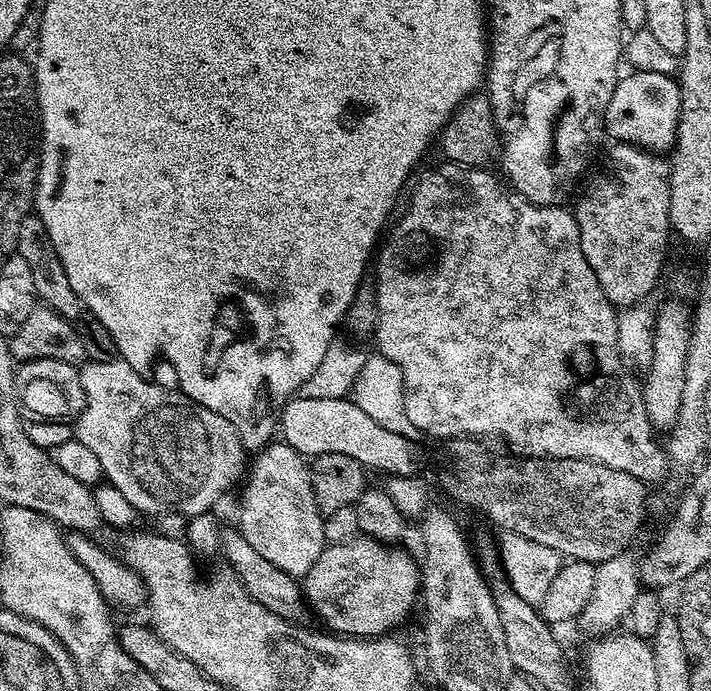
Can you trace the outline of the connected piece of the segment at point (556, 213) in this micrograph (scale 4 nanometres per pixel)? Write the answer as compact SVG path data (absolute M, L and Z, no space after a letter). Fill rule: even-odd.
M443 162L437 168L432 168L420 181L416 184L416 189L412 192L412 197L408 200L408 209L404 212L404 217L396 224L396 229L392 233L387 233L386 239L383 241L382 247L379 249L378 255L374 260L374 272L376 268L376 278L374 278L375 294L376 294L376 310L377 320L374 331L374 339L376 338L375 351L384 355L397 364L398 369L402 374L402 386L405 392L405 408L406 415L411 423L417 427L418 431L425 437L437 436L437 441L443 442L450 440L454 436L470 436L473 438L485 438L489 436L492 440L501 440L504 444L509 444L511 451L521 458L547 458L549 456L557 456L558 458L578 458L579 460L593 460L602 466L610 466L610 470L622 470L626 474L630 474L634 478L641 480L645 486L653 486L652 484L660 484L668 476L668 468L670 469L670 462L666 457L666 452L663 447L660 448L652 441L654 437L654 429L646 414L646 406L644 405L644 398L642 395L641 385L632 376L628 376L625 361L620 354L620 347L618 346L618 322L616 317L618 315L617 309L608 301L606 294L602 290L602 282L598 282L598 274L594 274L594 270L590 270L590 262L586 262L586 254L582 254L582 242L578 234L578 222L575 215L571 211L568 212L564 206L553 206L551 204L531 204L529 200L518 195L507 183L502 182L499 175L491 176L488 170L484 168L466 168L463 164L455 162Z

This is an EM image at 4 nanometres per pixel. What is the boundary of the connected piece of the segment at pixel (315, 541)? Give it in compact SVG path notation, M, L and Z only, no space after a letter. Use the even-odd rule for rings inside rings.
M272 442L255 453L246 472L248 482L240 500L240 533L266 558L286 570L286 574L303 578L310 566L318 562L326 547L324 538L325 517L314 498L312 470L309 461L285 442Z

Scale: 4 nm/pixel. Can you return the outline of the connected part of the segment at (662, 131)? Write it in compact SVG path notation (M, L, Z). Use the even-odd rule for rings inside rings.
M633 71L623 75L616 84L604 115L604 132L615 143L635 144L645 151L666 152L675 144L680 110L680 85L670 74Z

